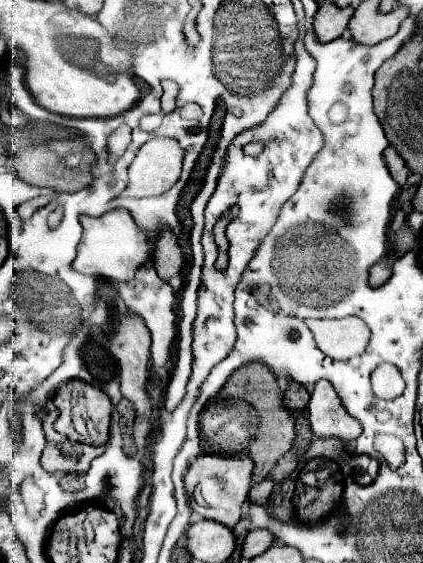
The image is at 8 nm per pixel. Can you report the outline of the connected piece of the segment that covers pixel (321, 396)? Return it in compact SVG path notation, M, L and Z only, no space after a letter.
M319 380L309 400L309 422L317 436L337 436L353 442L361 434L361 424L343 408L339 394L329 380Z

